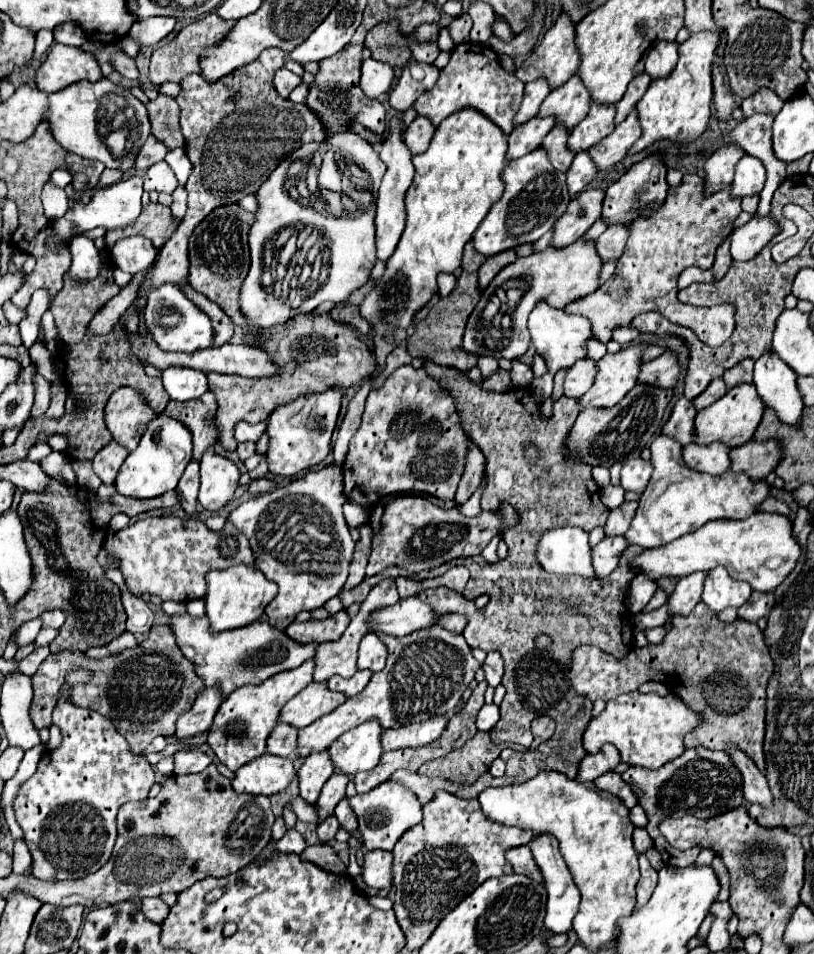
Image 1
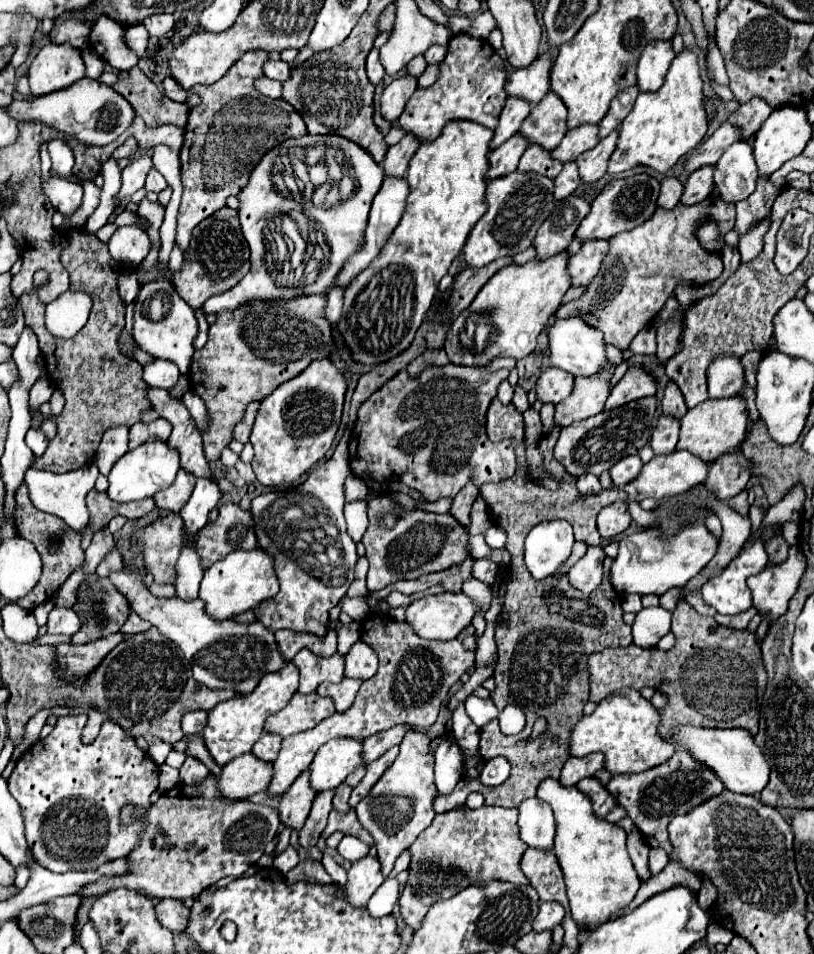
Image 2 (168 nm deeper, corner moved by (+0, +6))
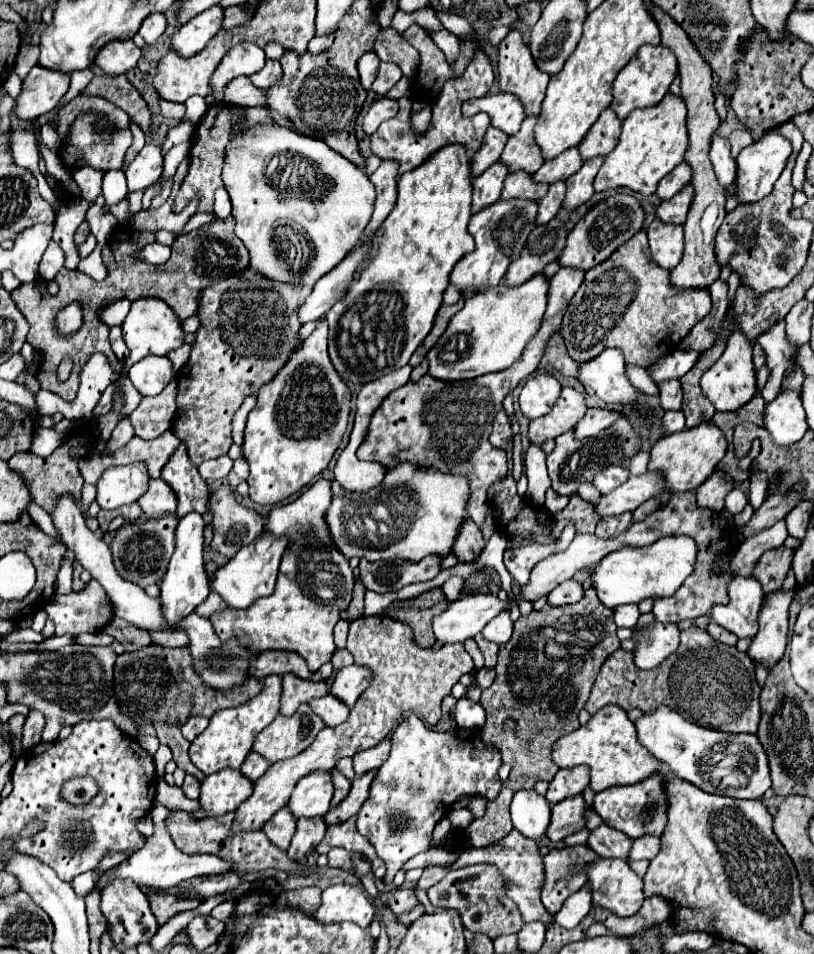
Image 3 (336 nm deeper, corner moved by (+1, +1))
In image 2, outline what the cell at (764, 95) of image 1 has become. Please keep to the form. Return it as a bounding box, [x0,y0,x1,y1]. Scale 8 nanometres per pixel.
[727,98,773,140]

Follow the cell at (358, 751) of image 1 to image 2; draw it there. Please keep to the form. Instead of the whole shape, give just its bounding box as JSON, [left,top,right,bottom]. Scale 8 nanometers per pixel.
[309,740,363,794]

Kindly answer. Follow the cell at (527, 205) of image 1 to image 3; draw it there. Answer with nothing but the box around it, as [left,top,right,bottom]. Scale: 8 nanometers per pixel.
[450,201,538,293]

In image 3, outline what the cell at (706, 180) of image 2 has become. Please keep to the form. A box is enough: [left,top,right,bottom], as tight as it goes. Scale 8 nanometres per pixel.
[656,185,694,225]

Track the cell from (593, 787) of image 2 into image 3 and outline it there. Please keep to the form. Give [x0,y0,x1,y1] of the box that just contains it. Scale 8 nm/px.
[548,795,586,841]

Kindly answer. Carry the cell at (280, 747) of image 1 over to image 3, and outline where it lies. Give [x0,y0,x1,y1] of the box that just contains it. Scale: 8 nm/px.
[240,753,270,781]

